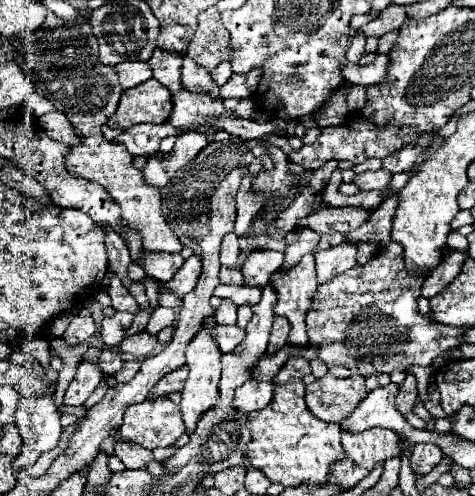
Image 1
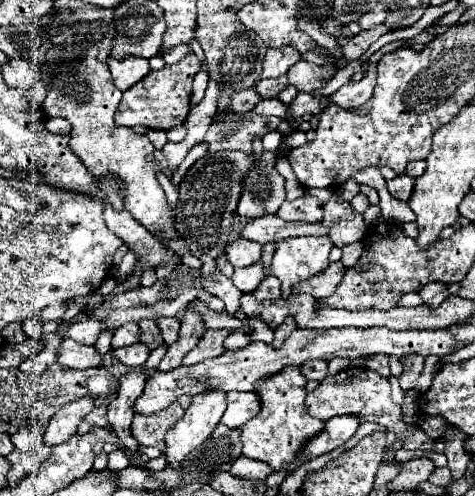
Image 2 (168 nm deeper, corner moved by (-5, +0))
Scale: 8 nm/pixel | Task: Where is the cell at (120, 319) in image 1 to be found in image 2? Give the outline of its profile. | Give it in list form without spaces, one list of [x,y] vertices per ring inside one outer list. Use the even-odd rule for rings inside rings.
[[[125,323],[125,325],[121,325],[121,327],[115,331],[111,347],[113,347],[113,349],[119,349],[119,347],[133,345],[133,343],[139,341],[139,337],[141,337],[139,325],[137,325],[137,323]]]

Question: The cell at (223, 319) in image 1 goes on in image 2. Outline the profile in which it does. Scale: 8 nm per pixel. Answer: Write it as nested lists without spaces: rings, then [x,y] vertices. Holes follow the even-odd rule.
[[[215,271],[215,275],[207,281],[203,281],[203,287],[207,291],[211,291],[211,295],[217,295],[223,303],[225,303],[225,313],[235,315],[241,309],[241,291],[237,291],[237,287],[231,283],[231,279],[227,279],[225,275],[221,275],[219,271]]]

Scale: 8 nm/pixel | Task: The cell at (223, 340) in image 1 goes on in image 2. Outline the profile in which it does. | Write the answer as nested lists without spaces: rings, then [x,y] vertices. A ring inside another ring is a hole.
[[[207,329],[205,335],[199,339],[199,343],[195,345],[195,349],[191,349],[185,359],[183,365],[191,365],[197,361],[203,361],[207,357],[219,357],[227,351],[225,347],[225,339],[231,335],[231,329]]]

